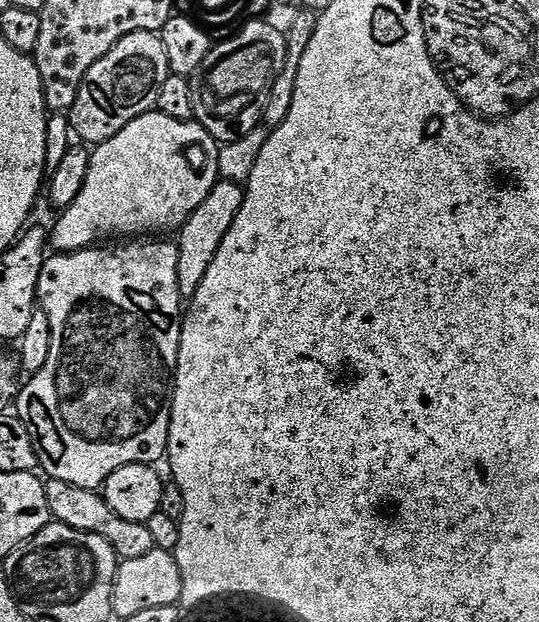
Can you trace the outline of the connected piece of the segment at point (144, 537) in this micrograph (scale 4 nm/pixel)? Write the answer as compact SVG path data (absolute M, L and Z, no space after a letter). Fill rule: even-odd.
M55 480L49 481L45 485L44 491L55 521L87 534L102 536L116 549L117 559L134 560L137 556L146 556L146 552L156 549L154 536L150 533L148 523L122 520L122 516L118 516L110 508L110 504L106 504L103 493Z

